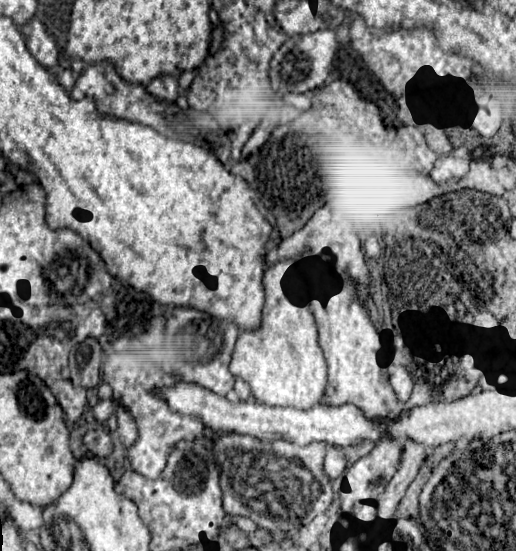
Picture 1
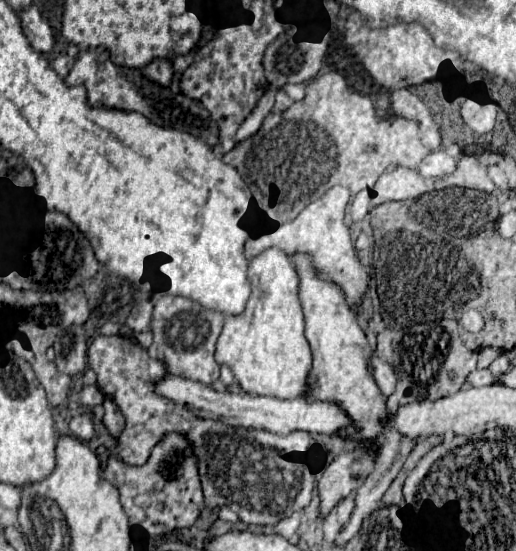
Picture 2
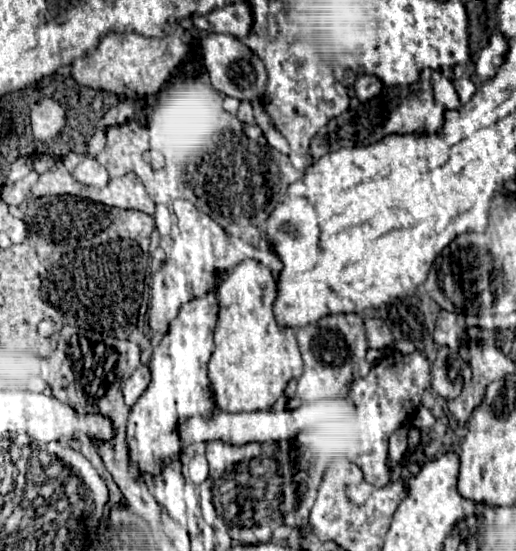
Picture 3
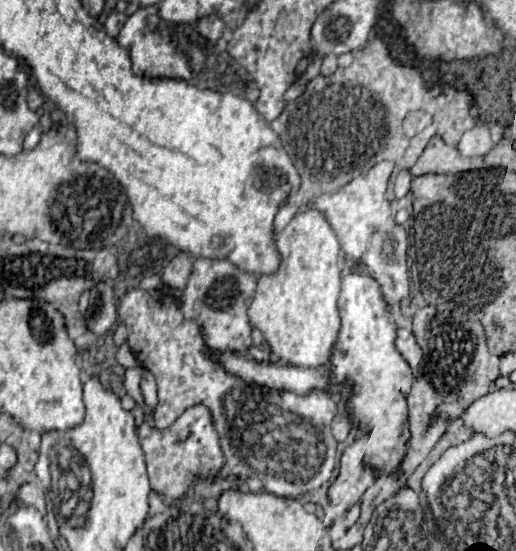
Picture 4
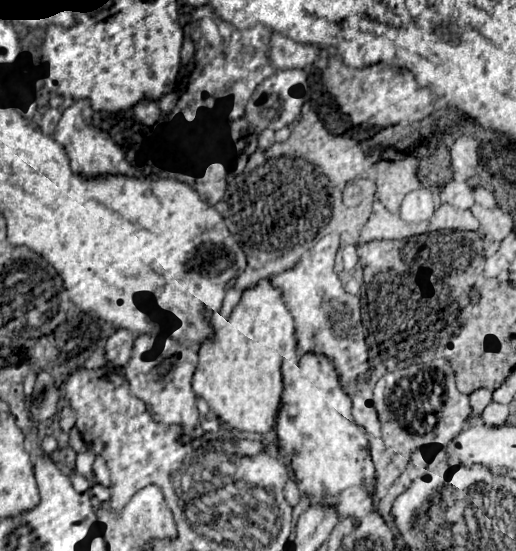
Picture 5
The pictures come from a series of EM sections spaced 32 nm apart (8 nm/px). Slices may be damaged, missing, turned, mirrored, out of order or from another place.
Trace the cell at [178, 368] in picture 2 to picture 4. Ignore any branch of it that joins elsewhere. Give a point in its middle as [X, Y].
[215, 297]

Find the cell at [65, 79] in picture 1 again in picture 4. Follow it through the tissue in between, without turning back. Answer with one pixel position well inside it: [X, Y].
[114, 23]

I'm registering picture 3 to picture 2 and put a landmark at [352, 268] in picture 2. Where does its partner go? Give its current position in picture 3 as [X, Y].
[168, 279]

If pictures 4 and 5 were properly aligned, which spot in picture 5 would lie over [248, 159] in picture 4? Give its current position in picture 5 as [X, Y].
[194, 243]

